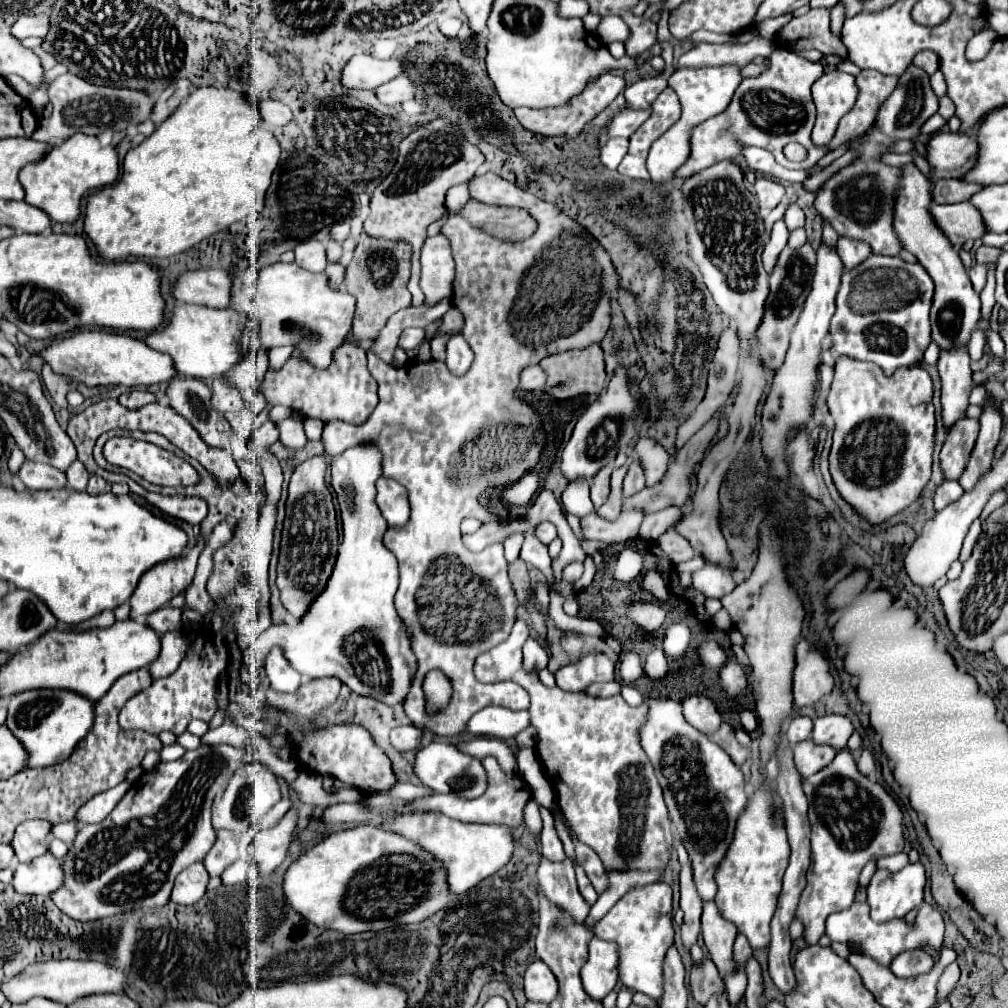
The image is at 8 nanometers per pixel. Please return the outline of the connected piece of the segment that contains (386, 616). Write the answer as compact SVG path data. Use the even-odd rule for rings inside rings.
M363 444L363 446L355 446L355 448L351 448L351 450L345 450L343 454L339 454L339 456L335 456L333 458L333 462L331 462L331 468L333 468L333 478L331 478L331 486L333 486L333 490L337 492L337 500L339 500L339 508L341 508L341 522L343 522L343 544L339 546L339 556L337 556L337 562L335 562L335 570L333 570L333 574L331 574L331 578L329 578L329 582L327 582L327 590L323 590L323 594L315 600L315 606L311 606L311 610L303 616L303 620L299 620L297 624L277 624L277 626L271 626L271 628L267 628L253 644L251 644L251 658L253 658L253 672L259 676L261 672L263 672L263 662L265 662L265 654L267 654L267 650L271 648L271 646L281 646L283 650L285 650L285 656L287 656L287 660L291 662L291 666L295 668L295 670L299 670L299 674L305 678L305 680L311 680L311 678L323 678L323 676L337 676L343 684L347 684L355 694L361 694L361 696L371 696L371 698L375 698L375 700L379 700L379 702L385 702L387 706L395 706L395 704L401 704L405 698L407 698L407 692L409 692L409 688L411 688L411 678L415 676L415 670L417 670L417 660L415 660L415 654L413 654L413 650L411 650L411 640L409 640L409 636L407 636L407 630L405 630L405 624L401 622L401 618L397 616L397 612L395 612L395 606L393 606L393 596L395 596L395 592L397 592L397 584L399 584L399 576L397 576L397 562L395 562L395 556L391 554L391 552L387 552L387 548L383 546L383 534L385 534L385 530L387 530L387 522L385 522L385 518L381 516L381 512L379 512L379 508L377 508L377 504L375 504L375 494L377 494L377 490L375 490L375 482L377 482L377 478L381 476L381 452L373 446L373 444ZM355 632L367 632L369 636L365 636L365 642L363 642L363 646L361 648L355 648L357 644L353 642L353 634ZM371 642L373 642L373 646L377 646L379 648L379 652L381 652L381 656L383 656L383 662L379 662L379 660L375 660L373 656L369 656L367 658L367 654L369 654L369 646L371 646ZM355 650L367 650L367 654L359 654L359 652L355 652Z

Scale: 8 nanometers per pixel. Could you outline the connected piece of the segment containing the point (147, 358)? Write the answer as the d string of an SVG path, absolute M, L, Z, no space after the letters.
M81 330L67 338L53 340L47 348L39 352L45 364L59 376L71 378L75 384L85 384L87 388L101 386L117 386L123 384L127 388L135 386L151 386L159 382L167 382L175 376L171 356L161 354L145 346L141 340L113 334L105 330Z

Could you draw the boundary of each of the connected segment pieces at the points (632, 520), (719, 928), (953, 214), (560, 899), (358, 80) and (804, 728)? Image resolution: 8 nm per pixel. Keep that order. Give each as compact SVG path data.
M639 510L623 512L615 522L602 519L592 512L581 520L581 530L585 540L601 540L607 544L619 544L637 536L641 520L643 520L643 512Z
M715 902L703 904L701 934L709 950L709 956L715 962L721 976L729 976L737 972L737 962L733 960L733 942L735 942L737 930L735 926L731 926L731 922L719 916Z
M969 202L961 204L947 204L931 206L931 216L937 224L937 228L949 238L949 242L955 248L961 248L967 240L977 240L985 234L983 220L979 220L979 212Z
M567 856L563 862L547 862L543 860L537 872L539 890L545 898L569 914L575 924L583 922L589 914L589 904L577 890L573 860Z
M355 54L341 70L339 82L347 90L373 90L395 76L405 68L403 60L377 60L369 54Z
M793 716L791 722L789 722L789 728L787 728L787 740L789 744L797 744L797 742L803 742L807 738L811 738L811 730L813 730L813 720L809 716Z

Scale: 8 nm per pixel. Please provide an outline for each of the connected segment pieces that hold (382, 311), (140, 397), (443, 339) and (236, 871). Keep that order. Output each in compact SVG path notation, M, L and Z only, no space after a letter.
M361 234L343 282L343 288L357 298L355 316L353 316L353 334L357 338L361 340L375 338L375 334L385 326L391 314L411 306L411 294L405 286L411 268L409 258L411 250L405 246L405 242L385 242L381 238L371 238L367 234Z
M131 390L131 392L125 392L125 394L119 396L119 402L129 410L139 410L153 400L155 400L155 396L147 390Z
M440 334L435 337L435 340L431 342L431 356L432 359L437 361L444 361L446 357L445 347L447 340L451 334Z
M235 862L235 864L231 864L231 866L221 874L221 882L223 882L225 886L243 884L245 878L247 878L247 870L249 870L249 864L245 864L245 862Z

